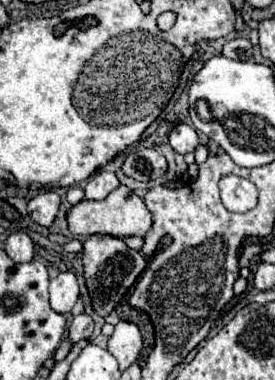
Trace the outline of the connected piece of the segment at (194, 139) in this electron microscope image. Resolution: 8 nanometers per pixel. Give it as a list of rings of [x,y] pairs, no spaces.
[[[179,123],[171,133],[169,133],[169,143],[171,147],[177,151],[177,153],[189,153],[189,151],[195,151],[195,147],[199,145],[199,137],[195,133],[193,127],[185,125],[185,123]]]

